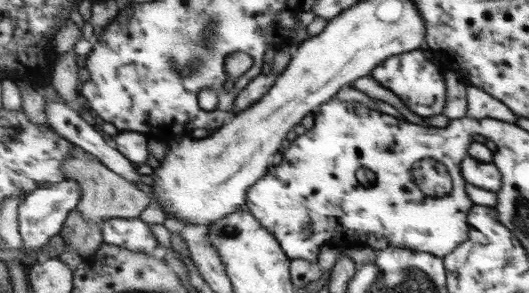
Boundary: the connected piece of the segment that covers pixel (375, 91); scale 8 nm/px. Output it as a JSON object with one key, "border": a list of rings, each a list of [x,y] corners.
{"border":[[[371,75],[360,77],[352,83],[352,87],[362,91],[368,97],[374,100],[381,100],[395,108],[402,117],[414,124],[426,124],[426,121],[416,113],[412,112],[393,92],[379,85]]]}

